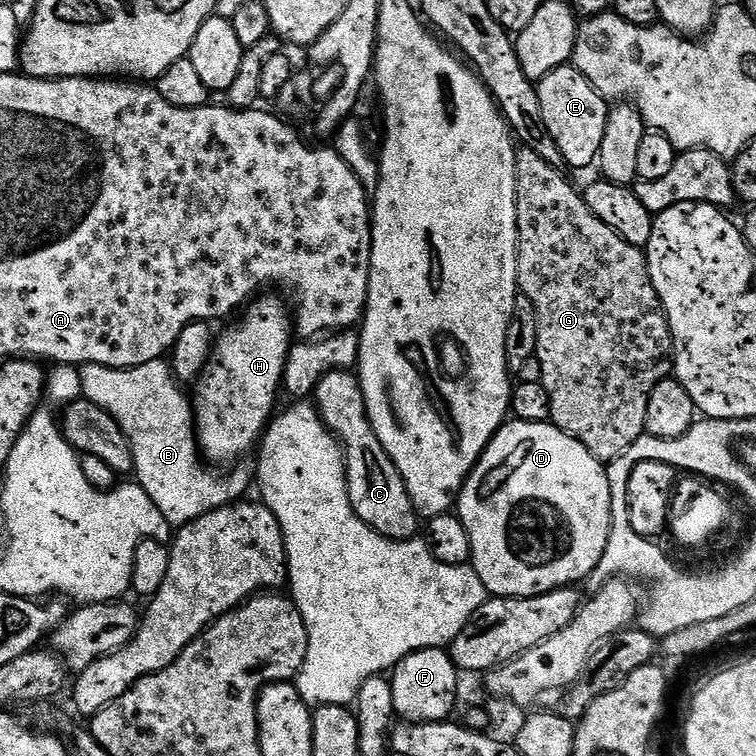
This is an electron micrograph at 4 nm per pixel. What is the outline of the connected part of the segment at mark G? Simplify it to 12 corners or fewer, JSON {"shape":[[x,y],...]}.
{"shape":[[516,150],[551,423],[611,462],[674,372],[645,249]]}

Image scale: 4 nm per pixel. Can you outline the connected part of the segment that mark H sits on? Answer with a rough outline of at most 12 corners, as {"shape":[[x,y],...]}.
{"shape":[[261,295],[215,337],[194,384],[201,453],[257,447],[294,345]]}

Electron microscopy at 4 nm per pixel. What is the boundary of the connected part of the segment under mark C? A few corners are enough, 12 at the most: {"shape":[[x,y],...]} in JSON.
{"shape":[[327,373],[314,403],[342,442],[358,518],[391,540],[421,517],[374,434],[359,379]]}

